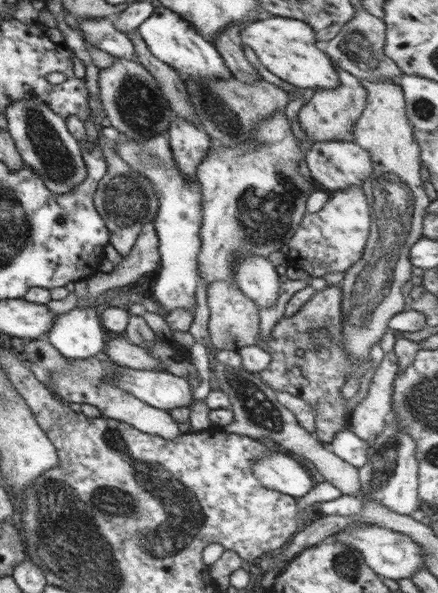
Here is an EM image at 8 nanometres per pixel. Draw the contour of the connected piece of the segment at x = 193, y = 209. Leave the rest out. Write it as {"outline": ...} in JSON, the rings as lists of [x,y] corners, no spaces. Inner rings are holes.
{"outline":[[[167,134],[155,136],[146,146],[136,146],[125,135],[121,142],[115,145],[117,154],[128,164],[150,174],[150,178],[159,200],[159,211],[153,221],[159,238],[160,267],[159,277],[153,287],[153,297],[163,307],[164,313],[175,309],[193,309],[196,307],[195,291],[199,285],[199,250],[201,250],[201,220],[203,220],[203,205],[201,203],[201,185],[197,177],[183,175],[177,168]]]}

